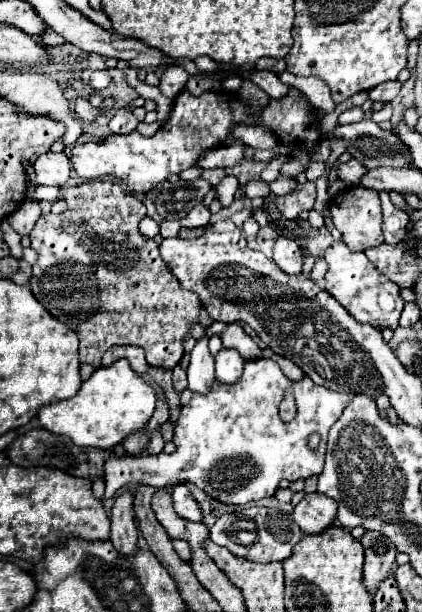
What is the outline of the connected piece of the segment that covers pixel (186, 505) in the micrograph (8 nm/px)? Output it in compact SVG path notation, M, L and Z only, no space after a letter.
M184 485L172 487L172 503L174 503L176 515L180 515L182 519L188 519L188 521L200 519L200 507L196 507L196 501L192 499L188 487Z

